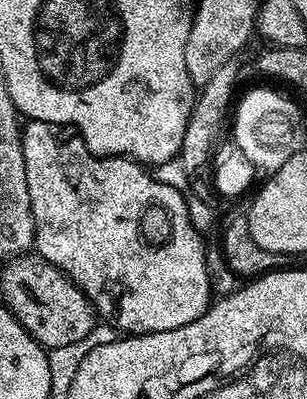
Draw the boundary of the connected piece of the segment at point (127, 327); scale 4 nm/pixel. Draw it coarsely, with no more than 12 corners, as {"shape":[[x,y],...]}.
{"shape":[[47,122],[35,253],[125,335],[212,305],[187,197]]}

